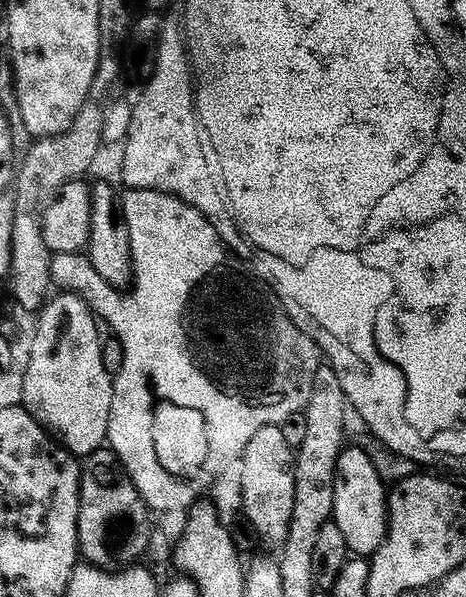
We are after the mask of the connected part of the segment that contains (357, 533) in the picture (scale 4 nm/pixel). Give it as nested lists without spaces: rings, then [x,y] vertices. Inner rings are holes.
[[[347,448],[341,451],[337,465],[333,522],[343,532],[348,549],[357,556],[377,554],[389,536],[387,482],[378,472],[368,449],[363,448],[360,454],[351,454]]]

